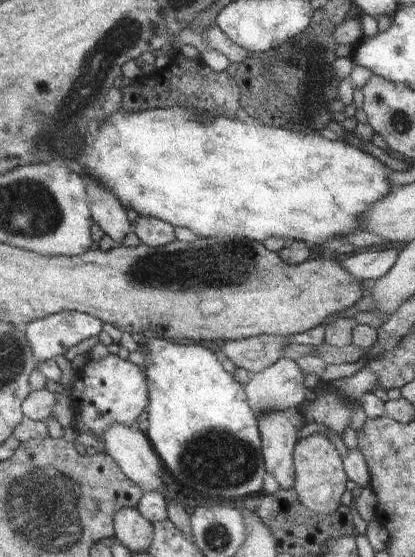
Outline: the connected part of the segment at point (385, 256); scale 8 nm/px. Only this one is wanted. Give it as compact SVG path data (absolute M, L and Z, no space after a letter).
M392 248L383 249L383 251L367 250L345 258L340 264L345 266L357 279L364 282L376 280L385 275L395 263L397 256L397 251Z

